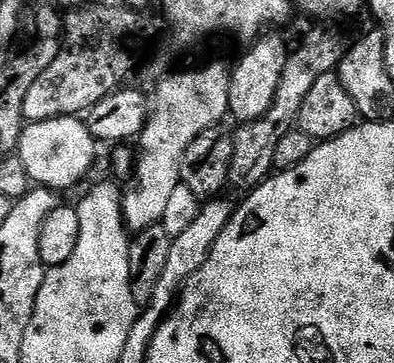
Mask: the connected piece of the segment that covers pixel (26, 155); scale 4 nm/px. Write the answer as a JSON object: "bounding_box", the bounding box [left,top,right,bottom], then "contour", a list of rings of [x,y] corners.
{"bounding_box":[18,117,98,192],"contour":[[[54,117],[53,120],[26,123],[23,127],[18,158],[25,164],[32,183],[40,187],[64,192],[77,185],[95,162],[98,145],[87,123],[80,117]]]}

